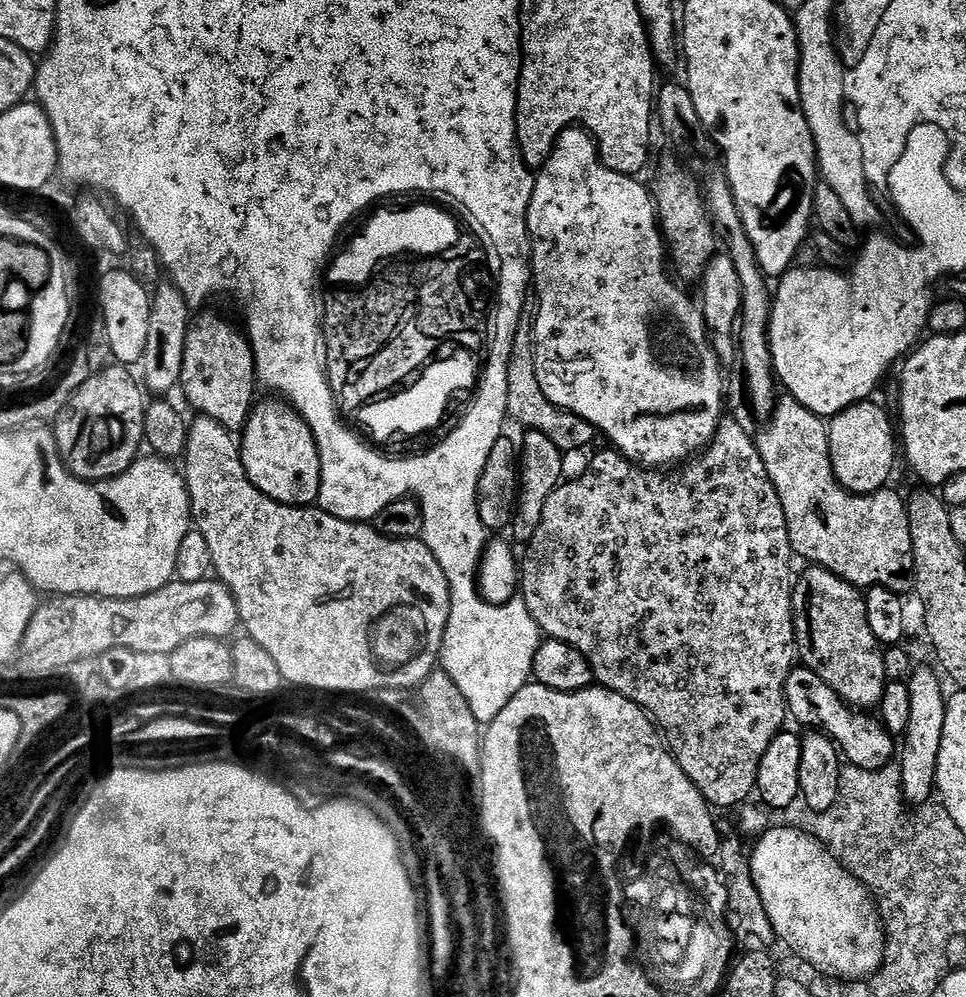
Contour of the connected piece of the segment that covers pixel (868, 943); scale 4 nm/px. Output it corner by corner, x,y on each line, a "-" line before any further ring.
768,828
755,843
757,843
756,849
750,852
754,886
757,887
758,894
761,896
762,906
769,916
770,926
775,939
786,943
794,954
804,959
810,966
814,966
816,971
820,971
830,978
846,981
864,981
880,972
884,967
885,926
883,921
880,920
876,901
872,893
868,891
868,887
858,878
854,878
854,874
850,874
850,870
843,868
838,862
838,858
834,858
834,854
830,854
830,850
822,841
815,840
811,834
801,832
799,828

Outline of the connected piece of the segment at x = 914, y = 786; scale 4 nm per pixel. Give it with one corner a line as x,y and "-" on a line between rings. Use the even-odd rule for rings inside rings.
913,667
906,683
910,694
910,722
902,735
904,745
898,748
898,763
902,774
902,790
909,805
927,805
936,792
938,750
942,750
942,730
946,726
946,691
936,677
937,669

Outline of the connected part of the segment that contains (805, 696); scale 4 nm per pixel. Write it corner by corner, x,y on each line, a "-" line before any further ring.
803,666
793,667
792,673
786,678
784,687
784,703
788,706
788,715
794,721
805,724
805,729
819,730
839,748
843,759
853,768
865,768
868,771
877,771
882,766
893,763
894,736
887,731
875,715
864,710
850,708
848,703
814,670

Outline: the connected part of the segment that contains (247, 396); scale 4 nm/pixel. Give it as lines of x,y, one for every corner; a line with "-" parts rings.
208,312
191,321
186,334
186,354
182,354
182,374
178,385
179,391
184,391
188,404
202,416
214,418
227,432
236,434
243,429
244,424
252,415
254,405
257,403
256,388
258,377
256,375
256,359
252,353
252,344
247,335
239,327
235,328
224,316
215,316

